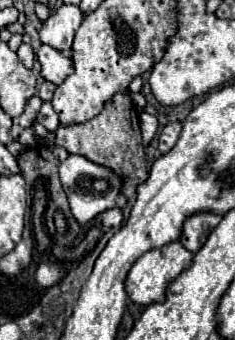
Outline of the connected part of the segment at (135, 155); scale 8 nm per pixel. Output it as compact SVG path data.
M115 93L95 119L79 125L59 127L55 131L55 145L67 149L67 153L83 155L97 165L109 167L111 171L123 175L125 181L131 181L131 191L123 191L123 197L127 201L133 201L137 197L137 183L143 183L147 179L147 163L139 131L139 113L125 93Z

